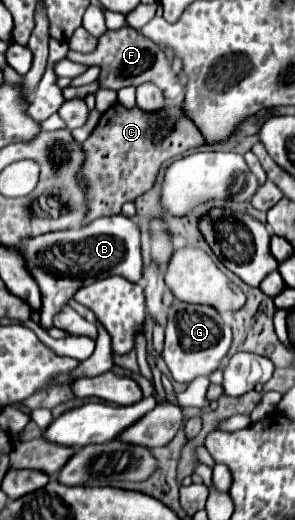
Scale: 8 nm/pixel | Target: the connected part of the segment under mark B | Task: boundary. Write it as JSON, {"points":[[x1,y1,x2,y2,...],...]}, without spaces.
{"points":[[124,215,96,219,78,229,52,231,38,237,24,237,16,247,26,261,26,267,42,293,40,325,44,331,52,327,54,315,74,297,80,287,90,285,108,275,122,275,136,283,142,277,140,231,134,221]]}

